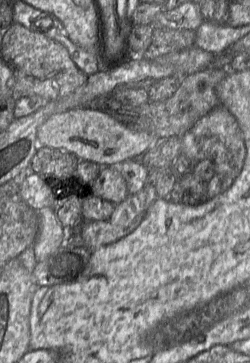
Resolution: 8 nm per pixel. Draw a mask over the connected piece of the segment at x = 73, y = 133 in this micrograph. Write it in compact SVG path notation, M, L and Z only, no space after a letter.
M87 107L71 109L50 116L37 131L40 147L64 149L79 158L102 166L114 165L128 159L141 161L144 153L159 139L148 132L127 129L108 114Z

